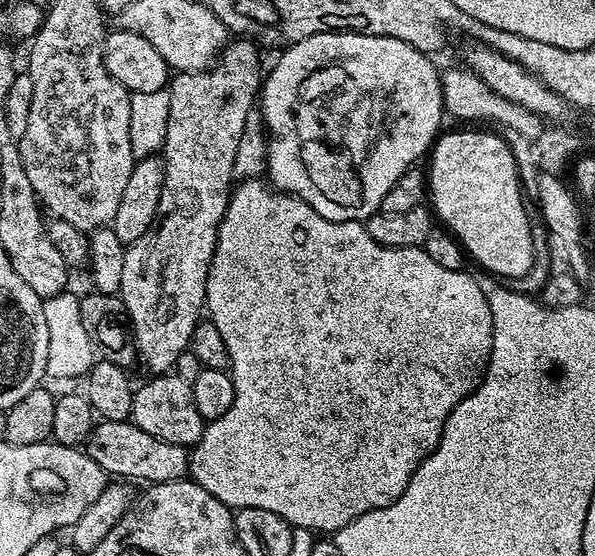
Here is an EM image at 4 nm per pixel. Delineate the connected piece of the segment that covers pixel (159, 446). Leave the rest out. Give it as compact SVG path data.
M99 420L95 424L94 430L90 432L88 452L91 459L111 478L130 479L126 477L135 477L138 481L146 481L145 483L183 480L192 465L192 457L188 452L187 446L164 443L164 439L152 439L152 435L147 435L145 431L140 431L140 427L136 427L129 420L122 422Z

